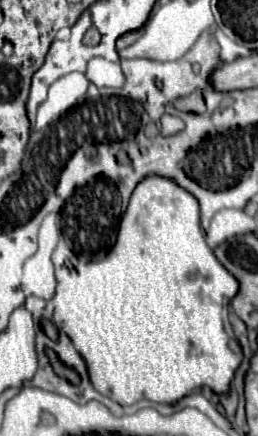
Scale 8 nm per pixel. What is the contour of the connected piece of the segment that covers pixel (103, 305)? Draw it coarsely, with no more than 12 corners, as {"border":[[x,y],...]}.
{"border":[[142,178],[52,320],[118,404],[228,392],[238,282],[198,202]]}

